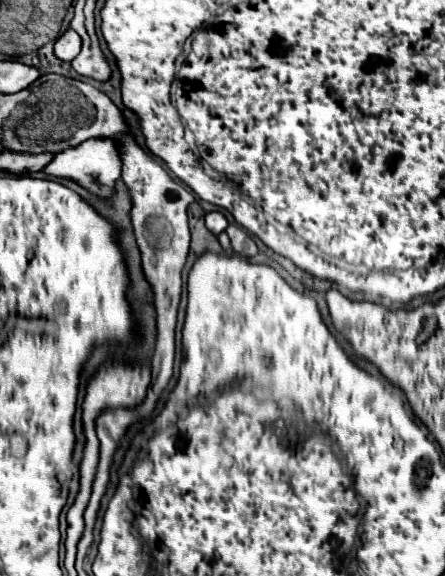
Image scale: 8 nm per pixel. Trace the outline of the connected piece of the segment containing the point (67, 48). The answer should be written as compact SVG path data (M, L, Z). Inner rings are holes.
M68 27L68 29L56 39L54 53L56 53L58 59L62 59L62 61L72 61L72 59L78 55L80 47L82 47L80 35L78 35L72 27Z

